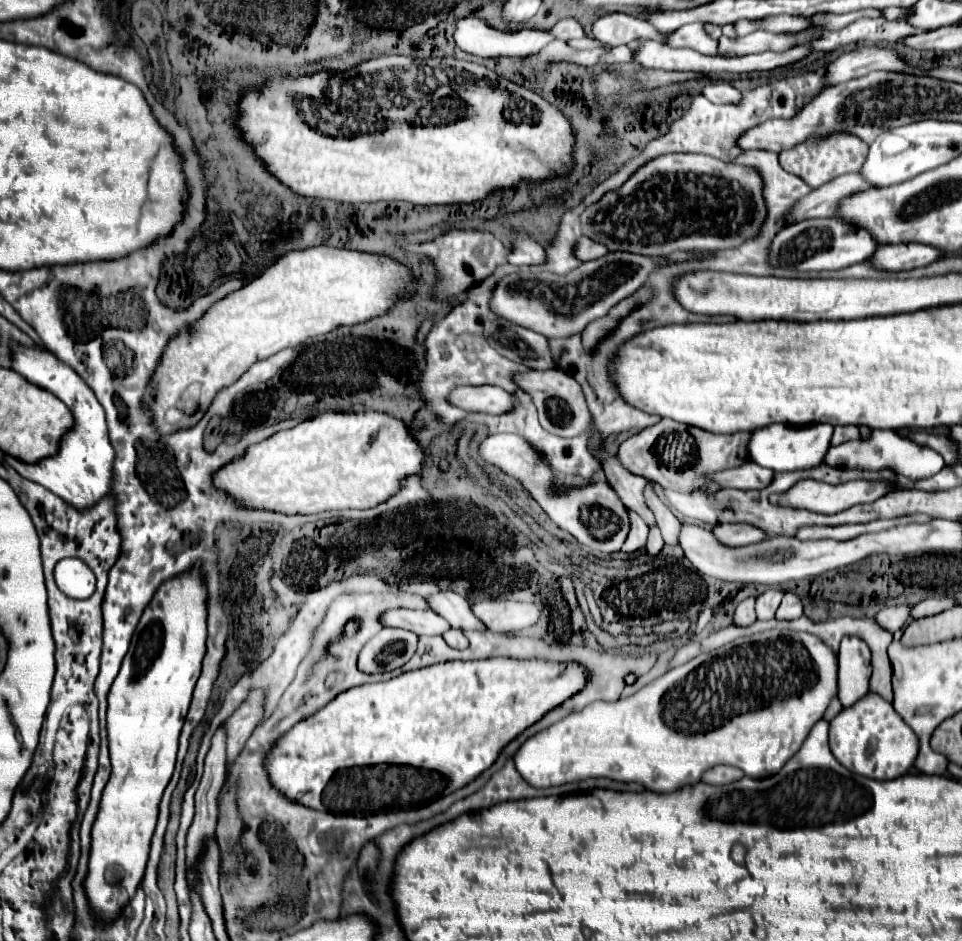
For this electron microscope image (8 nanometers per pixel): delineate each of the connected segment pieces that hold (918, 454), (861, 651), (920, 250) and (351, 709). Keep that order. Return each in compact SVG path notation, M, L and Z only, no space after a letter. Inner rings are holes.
M876 430L872 438L858 440L858 442L844 442L842 446L832 446L830 454L826 454L826 464L830 466L862 466L868 470L880 470L882 466L892 468L898 474L906 474L908 478L928 478L936 474L944 460L938 452L914 444L910 438L902 438L898 432L892 430Z
M844 636L838 650L838 698L844 708L862 700L870 692L870 648L858 636Z
M902 242L902 244L888 244L878 248L878 252L872 256L874 266L880 270L910 270L918 266L926 266L936 262L944 256L944 250L922 244L922 242Z
M486 658L486 660L452 660L434 664L428 668L418 668L412 672L404 672L392 680L378 682L378 684L364 684L350 688L336 696L330 704L326 704L322 710L318 710L314 716L298 722L288 734L284 734L272 752L268 754L266 766L270 772L270 780L278 786L278 790L284 790L288 798L294 798L296 802L302 802L304 806L310 806L314 810L332 812L332 814L350 814L350 816L372 816L382 812L394 812L402 808L412 806L424 806L436 798L442 798L452 794L454 790L464 788L468 782L478 778L486 768L490 768L504 746L508 746L518 734L522 734L528 726L536 724L540 718L544 718L550 710L564 704L568 698L578 694L588 680L588 670L582 664L574 662L554 662L554 660L542 660L542 658L530 658L530 660L518 660L518 658Z

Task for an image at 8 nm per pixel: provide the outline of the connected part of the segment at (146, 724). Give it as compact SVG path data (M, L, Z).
M198 566L162 582L138 622L130 650L108 692L112 776L92 828L90 866L84 882L88 900L102 920L118 916L144 876L158 804L174 772L178 736L206 654L206 608L208 588Z

